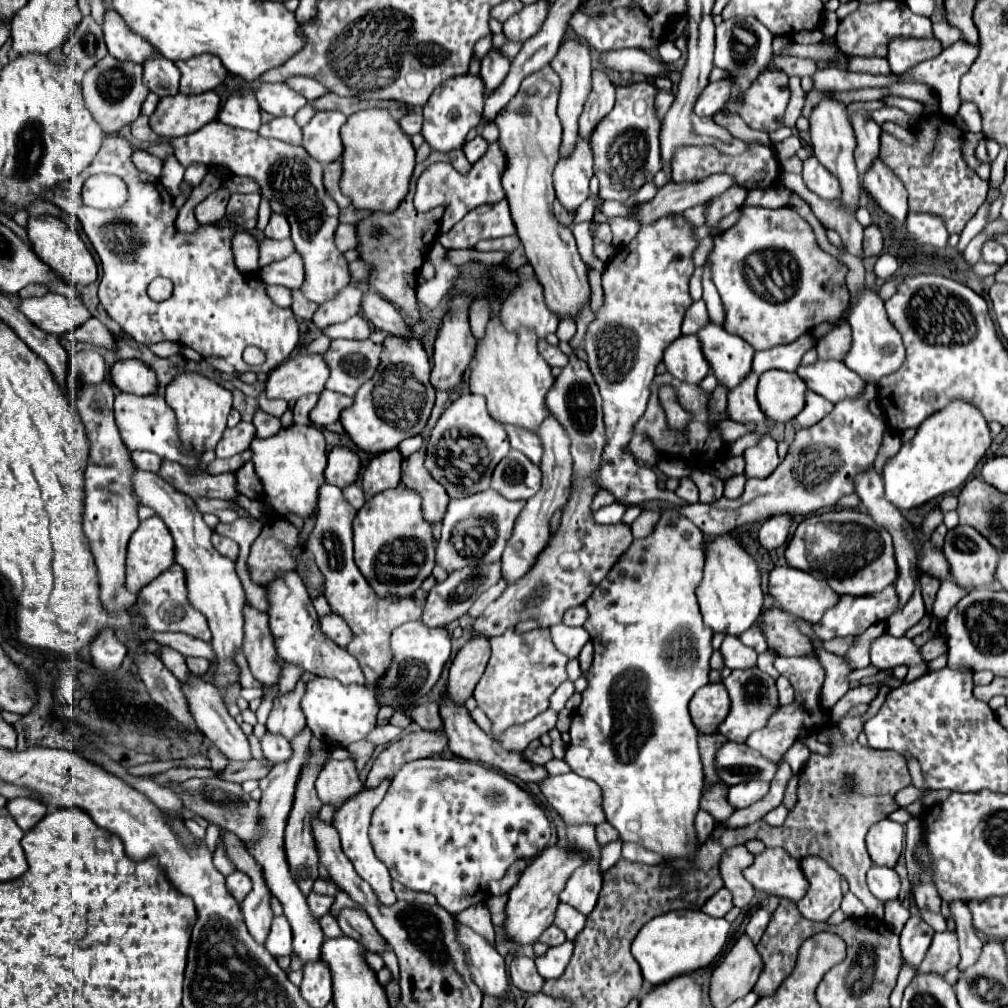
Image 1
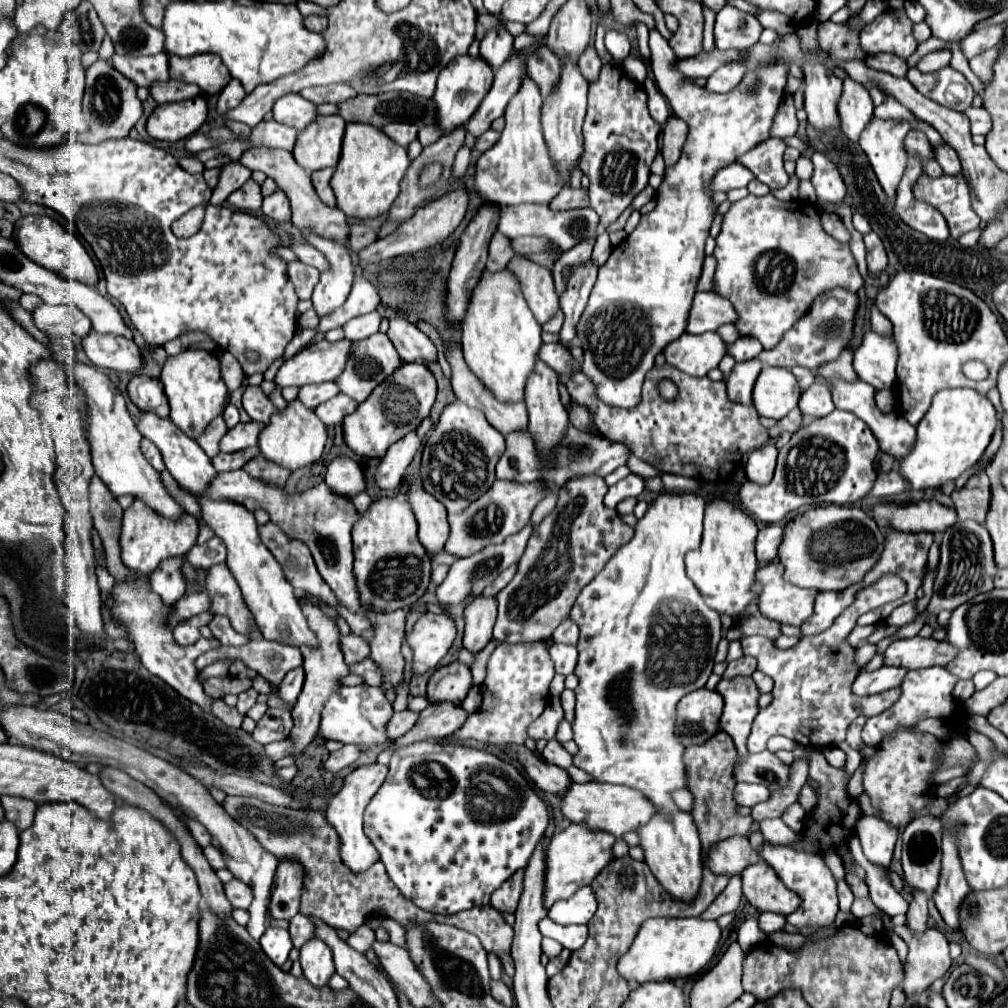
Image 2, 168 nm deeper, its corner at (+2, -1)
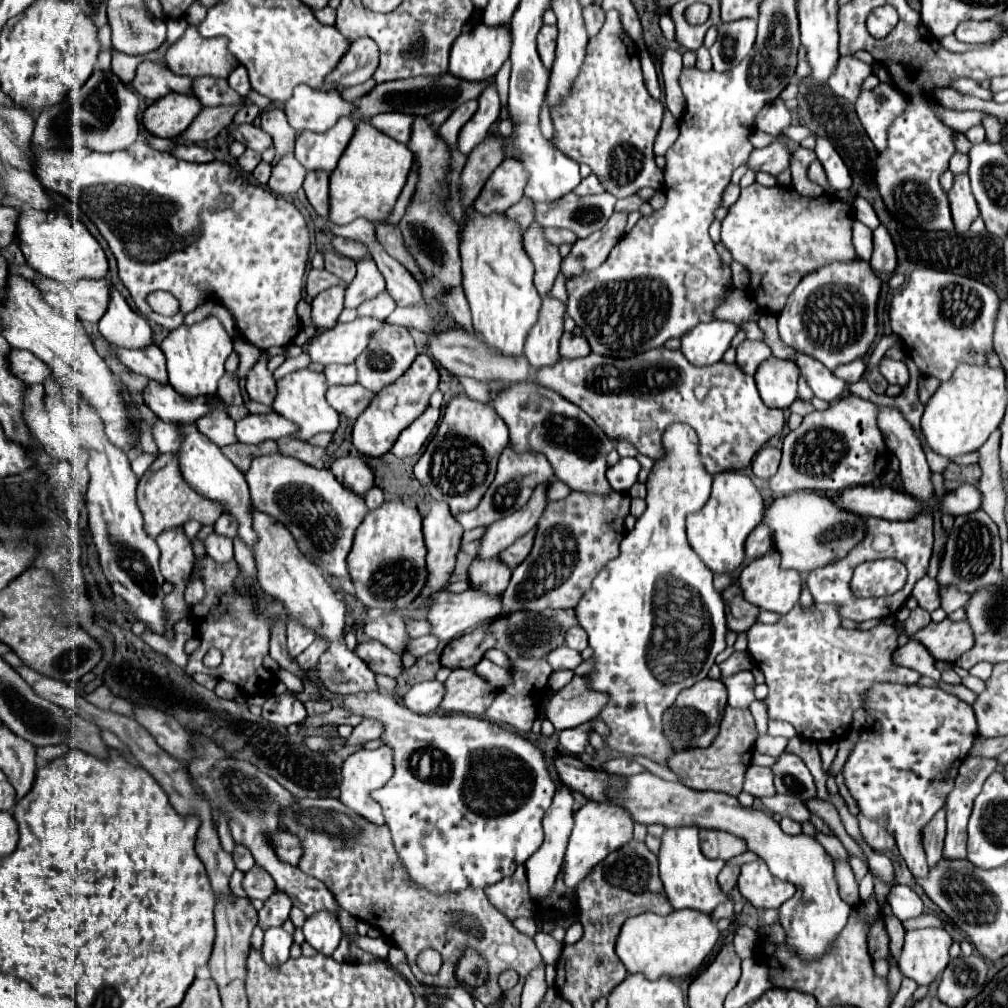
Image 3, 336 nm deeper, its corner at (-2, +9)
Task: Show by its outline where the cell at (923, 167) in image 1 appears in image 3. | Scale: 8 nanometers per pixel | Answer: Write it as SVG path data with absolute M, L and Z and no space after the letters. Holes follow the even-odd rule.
M961 173L955 175L955 183L947 193L949 205L951 205L951 215L957 231L967 231L969 225L979 217L979 207L975 203L975 197L969 187L969 175Z

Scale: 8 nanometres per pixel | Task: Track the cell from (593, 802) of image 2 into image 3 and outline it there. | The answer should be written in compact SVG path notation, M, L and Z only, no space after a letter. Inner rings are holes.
M645 771L627 777L625 787L609 789L607 797L611 803L621 805L635 823L661 823L665 827L681 827L695 823L701 829L721 829L743 837L749 851L757 853L769 867L769 871L797 887L797 895L779 907L779 923L787 933L787 943L805 959L819 959L829 943L845 927L851 907L839 897L839 885L835 879L835 863L829 853L811 835L787 835L771 815L755 809L745 809L741 803L725 793L695 791L683 783L663 781L657 775Z

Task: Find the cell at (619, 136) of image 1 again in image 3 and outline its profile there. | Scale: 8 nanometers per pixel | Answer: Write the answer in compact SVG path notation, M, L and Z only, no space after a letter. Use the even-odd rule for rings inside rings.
M615 9L607 11L607 19L601 29L601 35L597 35L597 39L593 39L593 43L587 45L585 67L581 69L577 87L573 87L573 99L569 99L569 103L565 103L565 107L561 107L561 111L557 111L557 115L551 115L553 125L555 125L553 145L559 147L561 151L565 151L573 161L587 163L593 169L593 173L599 177L605 191L611 195L629 197L643 187L661 189L663 171L655 165L653 141L661 127L663 114L664 105L655 101L645 87L637 47L625 35L625 31L621 27L619 11L615 11Z

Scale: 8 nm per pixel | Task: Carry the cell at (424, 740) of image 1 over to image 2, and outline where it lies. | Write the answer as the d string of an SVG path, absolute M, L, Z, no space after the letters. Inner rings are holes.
M437 703L429 705L425 711L421 711L421 717L417 725L397 739L397 743L413 743L421 739L443 739L465 723L467 713L463 707L453 703Z

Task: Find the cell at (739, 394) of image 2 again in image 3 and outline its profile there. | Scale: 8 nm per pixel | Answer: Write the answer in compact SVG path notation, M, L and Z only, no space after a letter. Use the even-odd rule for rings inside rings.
M745 339L737 347L737 367L747 375L755 375L755 369L759 367L759 363L769 357L771 357L771 349L763 341Z

